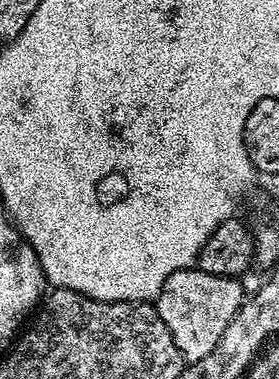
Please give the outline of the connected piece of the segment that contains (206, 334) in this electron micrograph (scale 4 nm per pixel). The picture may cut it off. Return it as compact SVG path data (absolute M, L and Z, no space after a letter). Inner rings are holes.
M197 267L177 270L165 279L154 306L185 362L194 363L216 347L246 297L241 283L235 276L204 273Z

